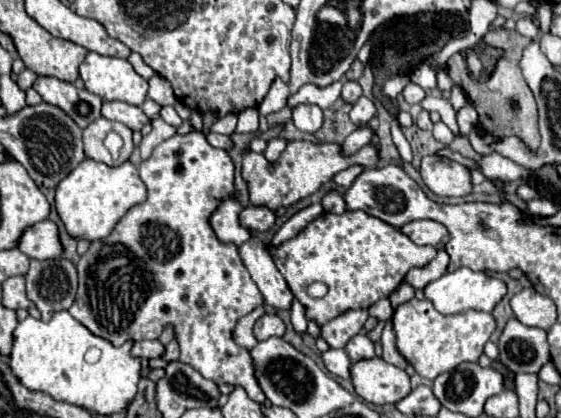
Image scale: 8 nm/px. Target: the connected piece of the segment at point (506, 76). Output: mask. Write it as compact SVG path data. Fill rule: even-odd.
M518 32L512 34L512 50L504 52L504 56L498 60L494 74L490 76L490 80L486 82L478 82L470 76L466 60L462 54L452 54L448 58L446 64L446 72L450 74L450 78L454 80L454 84L458 84L460 88L464 88L470 96L470 100L474 102L474 108L478 114L486 116L484 120L478 120L480 128L484 132L490 132L490 126L496 126L498 130L510 130L510 132L490 132L496 140L502 140L506 136L518 136L532 152L538 150L540 146L540 134L538 134L538 112L536 112L536 102L532 92L528 90L528 84L520 72L520 58L522 58L522 50L530 40L526 40L524 36L520 36Z

